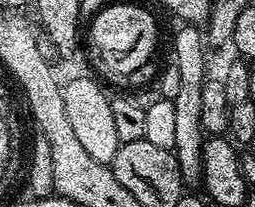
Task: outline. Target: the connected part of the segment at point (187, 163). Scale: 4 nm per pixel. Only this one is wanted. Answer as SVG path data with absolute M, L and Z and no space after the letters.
M179 26L178 36L174 39L174 59L172 65L180 73L180 93L172 100L174 105L174 146L173 152L180 165L180 177L190 189L202 187L202 144L204 132L200 125L200 93L206 84L206 55L202 52L204 35L197 26Z

